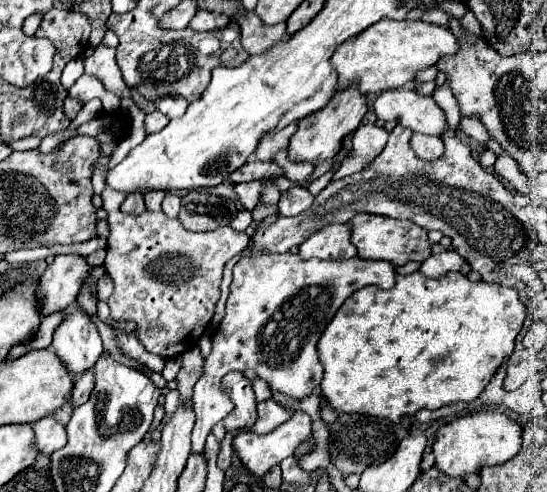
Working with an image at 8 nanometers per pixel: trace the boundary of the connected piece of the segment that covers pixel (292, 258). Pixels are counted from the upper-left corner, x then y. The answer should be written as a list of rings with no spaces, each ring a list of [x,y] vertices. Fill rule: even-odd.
[[[267,254],[257,258],[243,256],[233,268],[227,314],[211,338],[213,350],[211,356],[205,358],[205,374],[195,384],[193,402],[197,422],[193,428],[191,450],[195,454],[203,454],[207,434],[234,407],[228,396],[219,389],[221,376],[231,370],[249,368],[255,370],[255,374],[275,392],[291,398],[309,396],[315,388],[319,388],[323,378],[317,340],[341,304],[363,286],[373,284],[381,290],[389,290],[395,284],[395,266],[385,260],[365,260],[359,256],[349,260],[303,260],[299,254],[285,254]],[[269,320],[271,332],[261,332]]]

